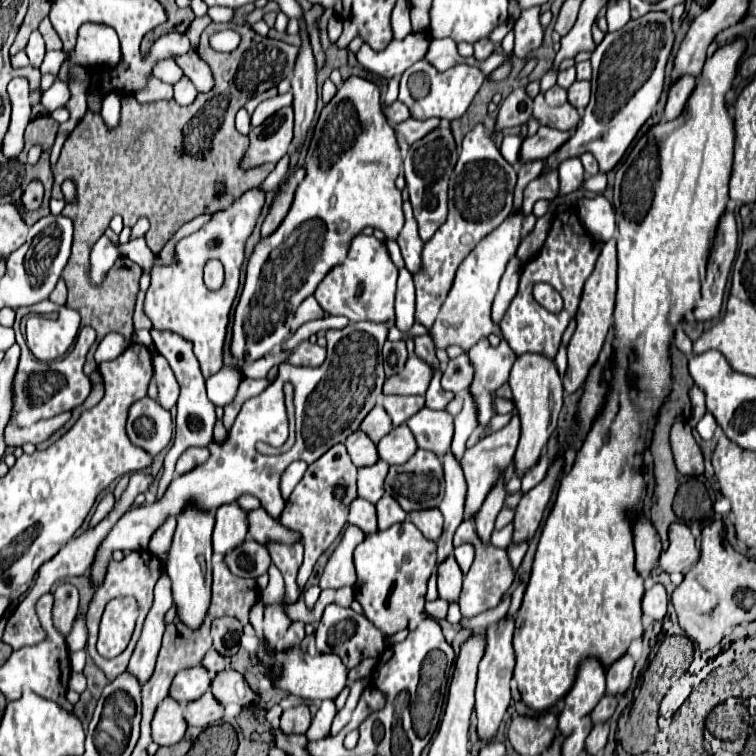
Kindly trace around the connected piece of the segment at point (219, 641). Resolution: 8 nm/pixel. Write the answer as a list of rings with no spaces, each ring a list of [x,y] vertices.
[[[221,617],[213,621],[211,633],[215,649],[227,657],[233,657],[239,649],[239,637],[243,635],[243,625],[235,617]]]

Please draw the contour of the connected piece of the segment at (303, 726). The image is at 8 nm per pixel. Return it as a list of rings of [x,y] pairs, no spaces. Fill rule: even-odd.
[[[307,705],[287,709],[281,715],[281,731],[285,735],[303,735],[309,729],[309,723],[311,723],[311,715]]]

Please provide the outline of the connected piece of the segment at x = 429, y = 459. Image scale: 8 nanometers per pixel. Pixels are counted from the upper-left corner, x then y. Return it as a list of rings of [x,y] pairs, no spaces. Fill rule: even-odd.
[[[419,449],[405,465],[391,465],[385,481],[385,491],[393,495],[407,513],[439,507],[445,495],[445,477],[443,477],[443,465],[439,457],[433,451]]]

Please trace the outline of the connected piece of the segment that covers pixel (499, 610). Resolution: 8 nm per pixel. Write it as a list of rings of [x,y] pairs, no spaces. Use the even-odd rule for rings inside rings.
[[[511,596],[505,598],[497,607],[489,609],[473,618],[462,618],[460,624],[463,628],[474,628],[476,626],[491,627],[506,616],[510,603]]]

